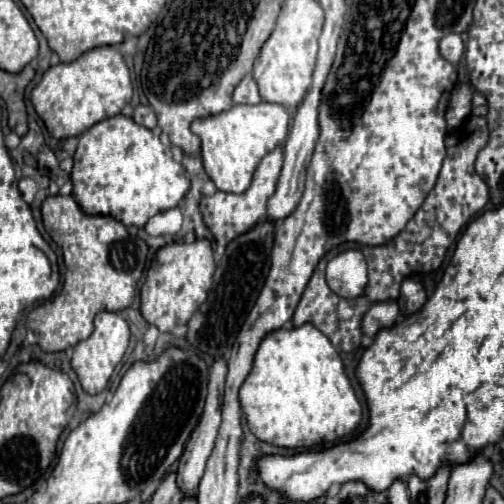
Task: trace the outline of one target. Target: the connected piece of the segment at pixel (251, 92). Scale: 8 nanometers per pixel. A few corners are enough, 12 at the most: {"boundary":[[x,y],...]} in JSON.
{"boundary":[[250,75],[238,83],[234,103],[260,103],[258,85]]}

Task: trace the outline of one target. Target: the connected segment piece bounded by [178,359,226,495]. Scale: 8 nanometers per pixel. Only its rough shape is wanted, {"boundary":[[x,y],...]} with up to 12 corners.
{"boundary":[[214,361],[206,407],[178,461],[178,487],[196,495],[220,427],[226,363]]}

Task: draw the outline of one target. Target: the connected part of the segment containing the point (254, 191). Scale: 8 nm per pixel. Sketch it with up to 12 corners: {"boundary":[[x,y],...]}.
{"boundary":[[282,149],[258,165],[236,195],[202,197],[200,213],[218,245],[266,217],[282,169]]}

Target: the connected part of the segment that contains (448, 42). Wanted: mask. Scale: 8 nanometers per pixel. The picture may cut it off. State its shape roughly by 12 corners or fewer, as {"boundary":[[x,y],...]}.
{"boundary":[[458,33],[440,39],[440,55],[456,65],[464,53]]}

